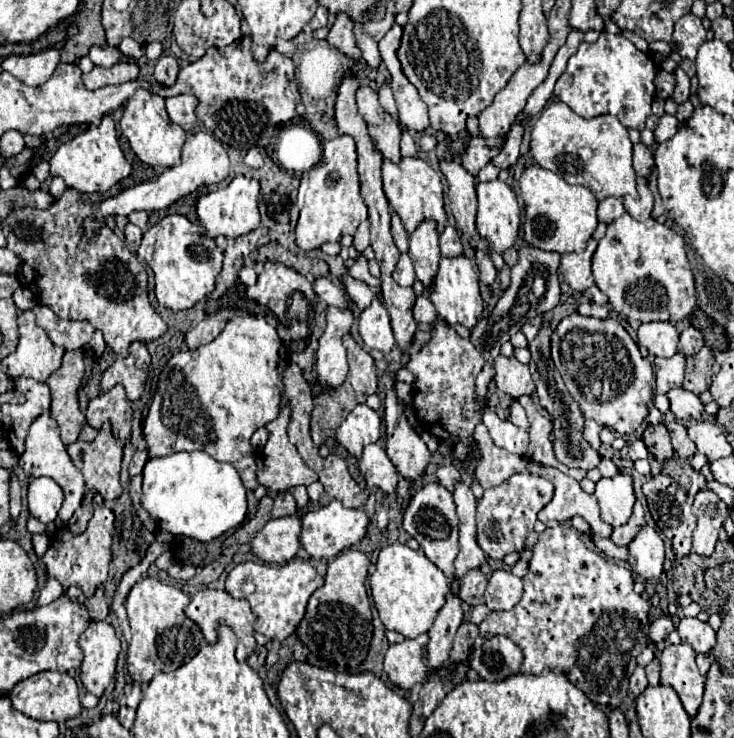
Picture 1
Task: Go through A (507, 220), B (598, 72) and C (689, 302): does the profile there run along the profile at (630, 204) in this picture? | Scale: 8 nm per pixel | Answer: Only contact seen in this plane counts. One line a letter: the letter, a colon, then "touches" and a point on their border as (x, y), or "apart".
A: apart
B: apart
C: touches (637, 219)

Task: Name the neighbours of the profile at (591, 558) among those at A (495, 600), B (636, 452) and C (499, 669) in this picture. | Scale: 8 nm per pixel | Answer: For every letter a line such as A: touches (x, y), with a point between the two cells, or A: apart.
A: touches (517, 602)
B: apart
C: touches (513, 643)

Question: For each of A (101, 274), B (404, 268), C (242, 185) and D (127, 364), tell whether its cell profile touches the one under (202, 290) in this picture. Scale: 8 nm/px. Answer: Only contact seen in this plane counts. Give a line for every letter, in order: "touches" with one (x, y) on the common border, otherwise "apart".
A: touches (139, 258)
B: apart
C: touches (207, 234)
D: apart

